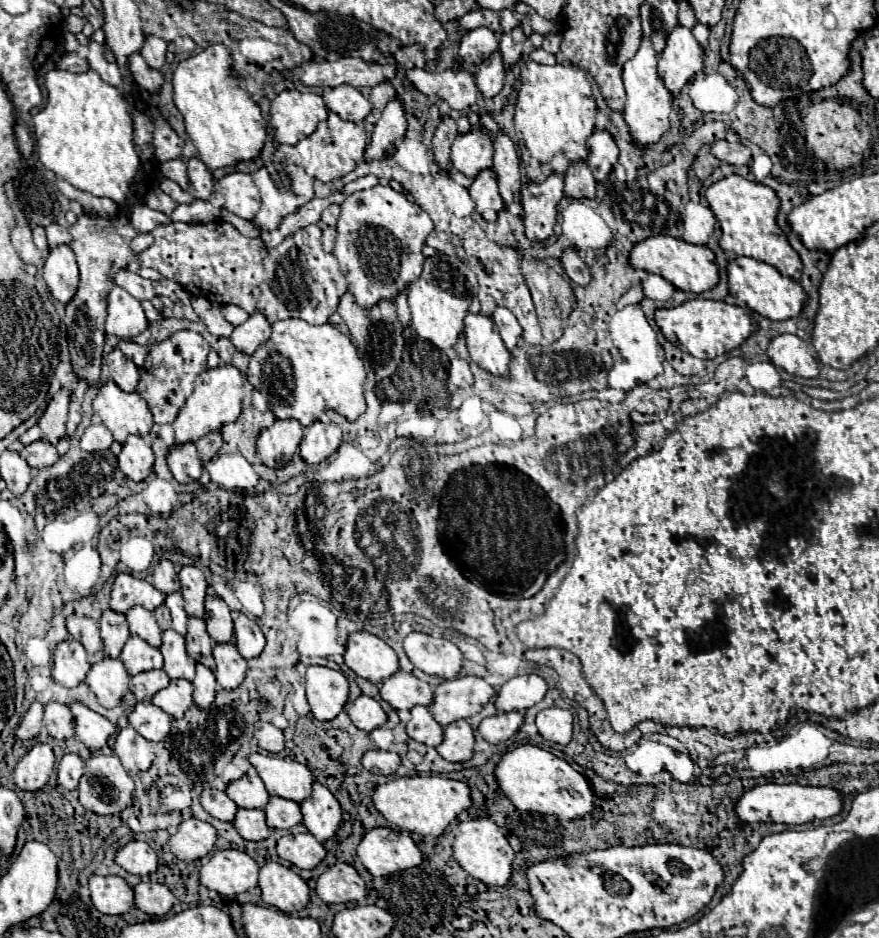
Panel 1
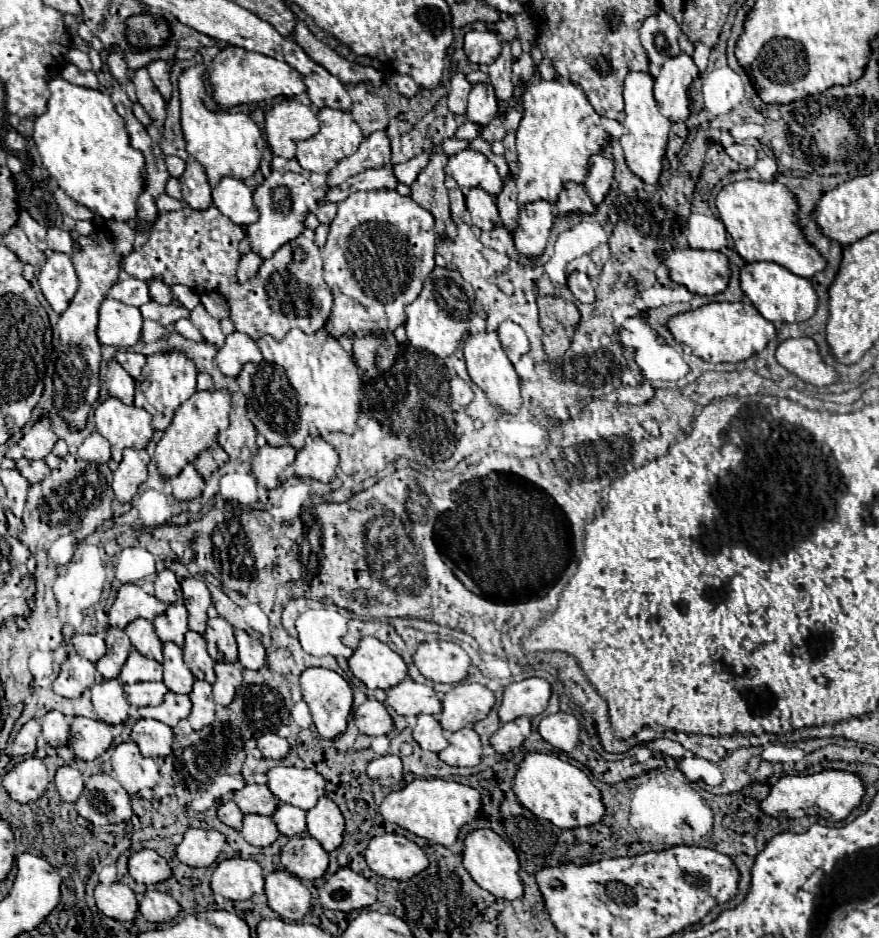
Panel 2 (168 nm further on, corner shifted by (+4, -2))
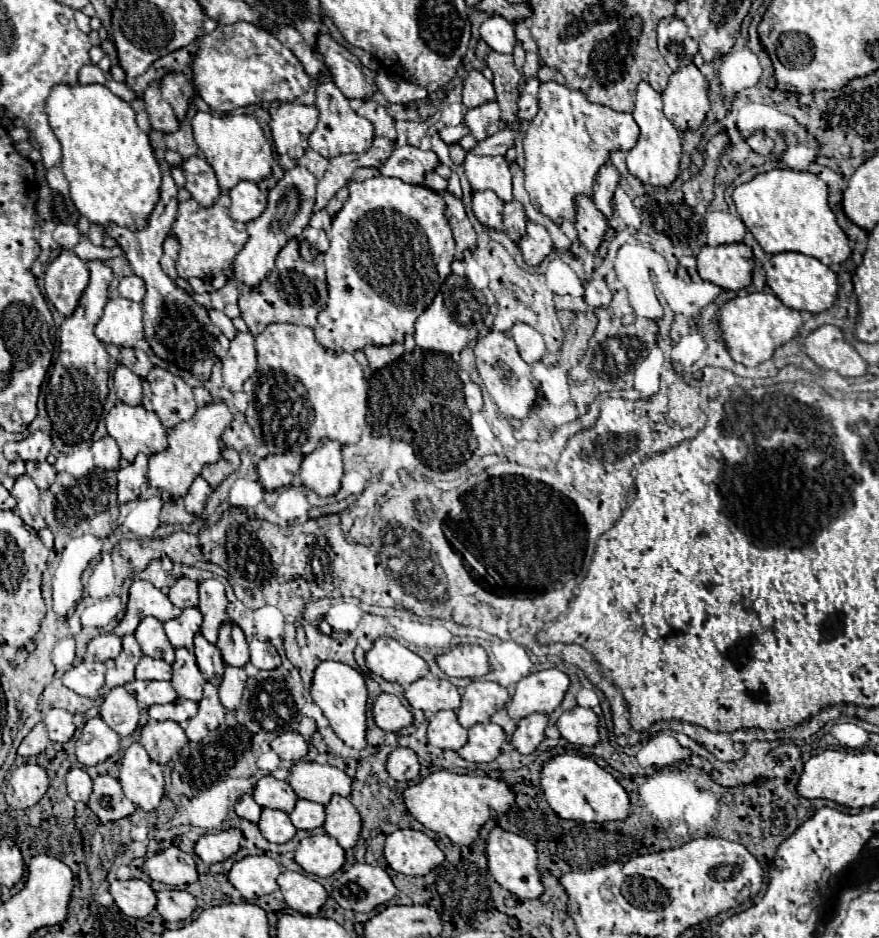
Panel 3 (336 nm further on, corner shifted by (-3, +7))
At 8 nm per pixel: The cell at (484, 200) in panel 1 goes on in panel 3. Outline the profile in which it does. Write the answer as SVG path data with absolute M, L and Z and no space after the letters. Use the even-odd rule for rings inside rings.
M483 190L473 194L473 212L481 224L491 230L501 230L501 216L503 216L503 200L493 190Z

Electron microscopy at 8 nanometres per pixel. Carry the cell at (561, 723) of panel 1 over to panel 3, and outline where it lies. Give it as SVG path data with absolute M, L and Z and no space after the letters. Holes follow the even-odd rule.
M575 706L559 716L557 728L561 736L575 746L595 746L599 742L597 722L599 718L593 710Z

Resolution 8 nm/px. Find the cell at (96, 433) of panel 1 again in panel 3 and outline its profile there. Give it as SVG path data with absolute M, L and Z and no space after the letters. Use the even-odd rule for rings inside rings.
M111 436L91 442L91 454L95 458L95 466L105 468L105 470L117 470L119 460L121 460L119 446Z

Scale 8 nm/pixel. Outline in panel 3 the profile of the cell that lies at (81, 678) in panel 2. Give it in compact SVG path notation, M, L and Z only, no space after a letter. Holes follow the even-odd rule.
M81 662L75 668L67 670L63 674L63 684L77 692L79 696L87 698L97 698L99 690L103 688L103 678L105 678L105 664L103 662Z

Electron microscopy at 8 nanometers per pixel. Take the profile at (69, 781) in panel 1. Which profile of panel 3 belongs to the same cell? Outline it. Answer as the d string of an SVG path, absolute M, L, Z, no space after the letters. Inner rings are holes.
M71 768L67 772L67 792L73 800L87 802L91 788L93 788L93 780L85 772L85 768Z

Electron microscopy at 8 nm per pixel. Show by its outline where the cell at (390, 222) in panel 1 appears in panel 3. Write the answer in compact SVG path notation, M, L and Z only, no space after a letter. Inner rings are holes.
M375 176L363 182L349 182L349 198L343 204L343 208L339 210L339 214L333 218L333 226L327 232L329 236L329 252L325 254L325 268L327 268L327 286L329 286L329 300L327 300L327 308L325 312L321 312L321 316L317 318L317 326L315 336L319 340L321 346L329 348L329 350L345 350L345 352L353 352L357 348L365 348L367 344L393 344L393 342L403 342L403 336L407 332L413 332L413 324L417 320L417 316L433 302L433 296L437 294L437 288L445 282L445 276L449 276L451 272L451 262L455 258L455 240L449 228L449 222L445 220L445 202L441 200L439 194L435 194L433 190L419 186L419 184L405 184L401 180L393 180L387 176Z

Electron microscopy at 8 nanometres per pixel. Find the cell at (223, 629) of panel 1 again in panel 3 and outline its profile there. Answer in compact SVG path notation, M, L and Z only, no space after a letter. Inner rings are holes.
M225 622L219 628L219 640L217 640L217 648L223 654L225 664L233 664L233 666L243 666L249 660L249 644L245 640L243 630L233 624L233 622Z

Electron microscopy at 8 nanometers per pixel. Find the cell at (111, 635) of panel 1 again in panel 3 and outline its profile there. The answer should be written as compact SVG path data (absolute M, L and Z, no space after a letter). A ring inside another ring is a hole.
M133 634L123 636L123 650L117 658L107 660L107 674L105 674L105 684L107 688L115 688L115 686L123 686L125 682L133 680L133 670L137 660L143 656L137 640Z

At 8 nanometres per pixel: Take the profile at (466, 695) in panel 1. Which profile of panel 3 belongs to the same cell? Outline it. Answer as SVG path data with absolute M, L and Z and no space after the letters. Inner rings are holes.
M471 680L461 694L457 720L463 728L487 722L497 710L505 708L509 700L507 688L489 680Z

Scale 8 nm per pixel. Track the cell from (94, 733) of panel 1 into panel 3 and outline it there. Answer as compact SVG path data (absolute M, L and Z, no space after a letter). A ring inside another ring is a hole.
M91 718L77 738L77 760L83 766L95 766L119 752L119 734L101 718Z

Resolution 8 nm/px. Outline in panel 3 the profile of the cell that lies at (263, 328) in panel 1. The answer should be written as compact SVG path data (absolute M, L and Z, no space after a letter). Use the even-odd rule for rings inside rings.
M237 332L229 352L223 358L223 380L231 392L243 388L243 382L257 370L257 350L251 332Z

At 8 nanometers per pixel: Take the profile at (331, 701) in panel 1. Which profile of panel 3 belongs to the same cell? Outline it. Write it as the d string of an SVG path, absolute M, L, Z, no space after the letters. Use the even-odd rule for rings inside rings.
M325 660L315 668L311 684L313 702L323 710L329 720L331 730L351 748L361 750L365 746L365 708L367 708L367 688L363 676L343 662Z

